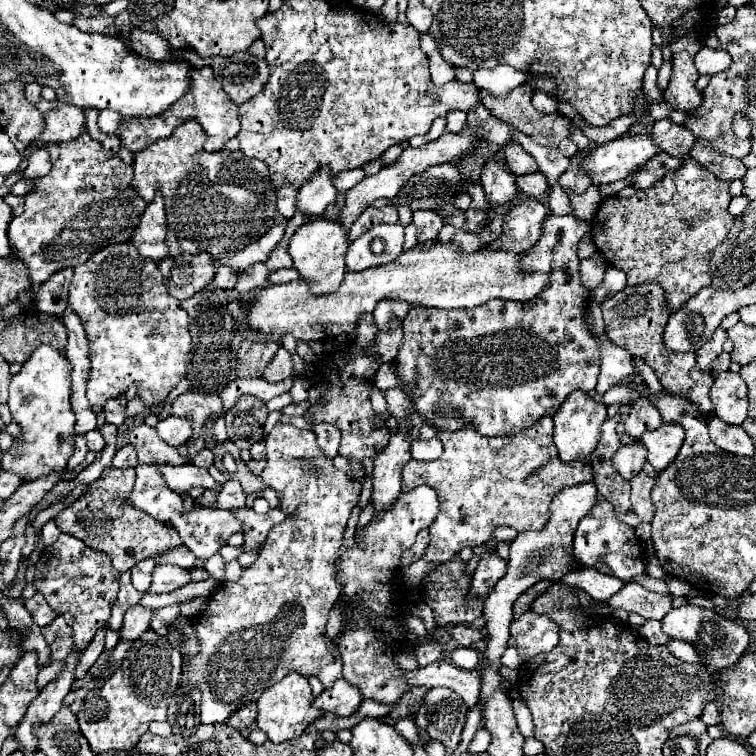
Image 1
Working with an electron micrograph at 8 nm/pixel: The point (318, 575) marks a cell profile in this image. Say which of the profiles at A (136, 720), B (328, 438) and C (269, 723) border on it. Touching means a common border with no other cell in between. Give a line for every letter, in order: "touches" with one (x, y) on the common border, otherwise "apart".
A: touches (181, 671)
B: touches (320, 447)
C: touches (280, 680)

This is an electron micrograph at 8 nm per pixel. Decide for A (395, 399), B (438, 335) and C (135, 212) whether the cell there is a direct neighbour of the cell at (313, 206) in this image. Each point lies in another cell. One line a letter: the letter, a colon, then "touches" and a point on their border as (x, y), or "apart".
A: apart
B: apart
C: apart

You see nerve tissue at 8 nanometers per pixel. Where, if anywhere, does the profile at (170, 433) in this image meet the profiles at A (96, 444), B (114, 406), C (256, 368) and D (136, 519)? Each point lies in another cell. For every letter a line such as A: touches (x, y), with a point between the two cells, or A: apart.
A: apart
B: apart
C: apart
D: apart

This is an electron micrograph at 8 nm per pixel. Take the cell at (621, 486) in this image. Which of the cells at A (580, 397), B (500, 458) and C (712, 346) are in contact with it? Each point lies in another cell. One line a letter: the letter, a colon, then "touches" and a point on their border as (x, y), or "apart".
A: touches (599, 436)
B: touches (592, 472)
C: apart

